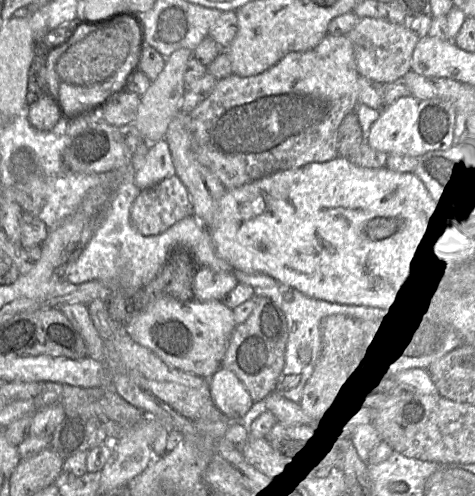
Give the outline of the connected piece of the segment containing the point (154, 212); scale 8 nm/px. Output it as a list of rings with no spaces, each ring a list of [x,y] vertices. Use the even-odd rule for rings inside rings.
[[[173,174],[140,190],[131,207],[130,221],[140,234],[151,236],[192,215],[190,195],[180,178]]]

